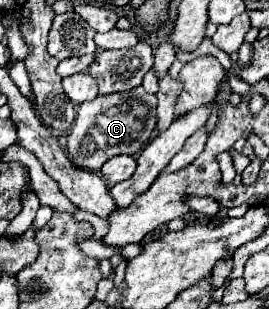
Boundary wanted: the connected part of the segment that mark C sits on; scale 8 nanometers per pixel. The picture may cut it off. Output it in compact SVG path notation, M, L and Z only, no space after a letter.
M142 86L128 92L96 96L78 106L76 120L68 134L68 156L78 168L98 172L102 164L118 154L136 154L152 138L156 126L156 96L150 96Z

